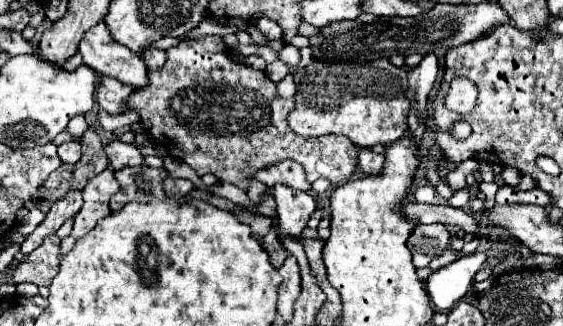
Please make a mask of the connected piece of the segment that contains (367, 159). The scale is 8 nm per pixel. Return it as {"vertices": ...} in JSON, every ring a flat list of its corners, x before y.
{"vertices":[[358,147,358,157,356,157,356,169,358,171,372,175,372,173,380,171,382,163,384,163,384,155,378,155,368,147]]}

